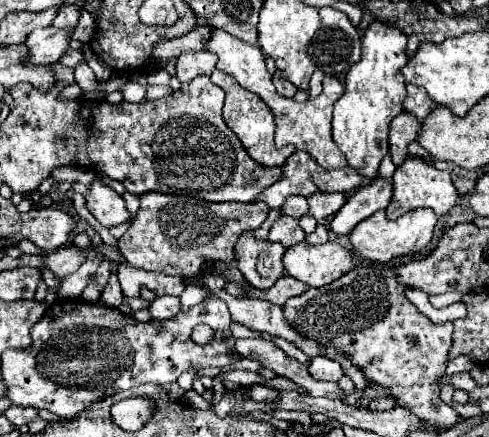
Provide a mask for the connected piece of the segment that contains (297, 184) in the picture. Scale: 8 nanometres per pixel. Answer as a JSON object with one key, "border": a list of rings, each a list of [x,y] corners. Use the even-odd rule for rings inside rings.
{"border":[[[295,151],[287,163],[283,165],[283,179],[271,185],[263,191],[263,201],[267,201],[269,207],[281,207],[285,197],[289,195],[303,195],[309,197],[313,193],[319,193],[319,187],[313,183],[311,175],[321,173],[323,169],[307,155],[305,151]]]}

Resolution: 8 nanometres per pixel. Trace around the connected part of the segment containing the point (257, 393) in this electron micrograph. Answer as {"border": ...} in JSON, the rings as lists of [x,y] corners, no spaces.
{"border":[[[253,385],[251,387],[251,397],[255,399],[255,401],[275,401],[275,397],[277,397],[277,391],[273,391],[273,389],[269,389],[269,387],[265,387],[265,385]]]}

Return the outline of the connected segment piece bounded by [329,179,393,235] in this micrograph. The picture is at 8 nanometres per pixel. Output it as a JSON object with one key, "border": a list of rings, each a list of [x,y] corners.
{"border":[[[373,179],[369,185],[357,189],[353,195],[347,197],[343,209],[339,209],[333,215],[333,219],[329,223],[329,229],[335,235],[349,235],[351,229],[359,221],[367,219],[369,215],[373,215],[379,209],[385,209],[391,201],[391,195],[393,195],[391,181]]]}

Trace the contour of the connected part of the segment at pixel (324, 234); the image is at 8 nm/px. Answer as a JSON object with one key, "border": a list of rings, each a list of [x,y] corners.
{"border":[[[321,223],[315,227],[313,233],[305,235],[305,239],[303,239],[305,245],[323,245],[323,243],[327,243],[327,241],[329,241],[329,231],[327,231],[327,227],[321,225]]]}

